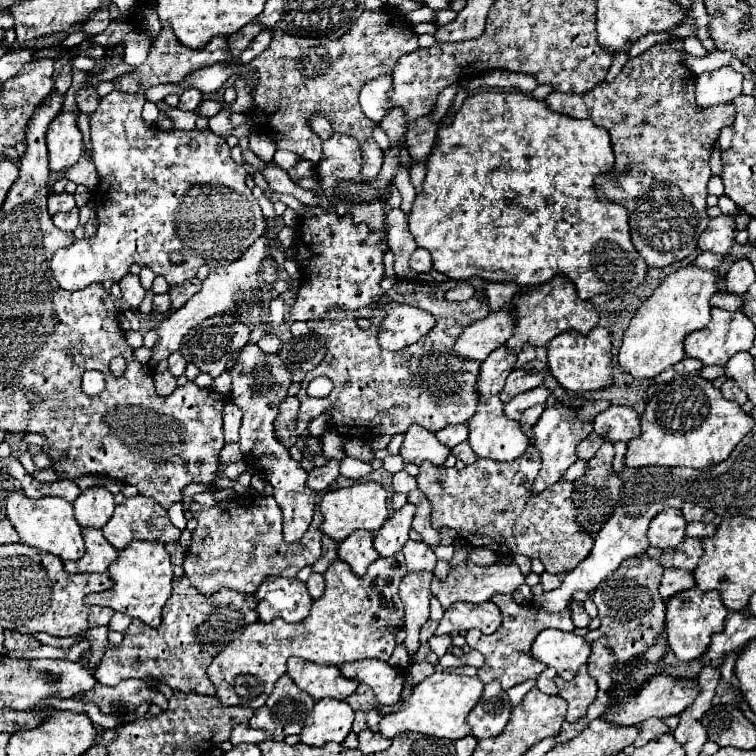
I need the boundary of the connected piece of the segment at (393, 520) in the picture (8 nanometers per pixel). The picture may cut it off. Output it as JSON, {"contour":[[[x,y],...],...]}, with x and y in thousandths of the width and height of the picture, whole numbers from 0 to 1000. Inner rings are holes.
{"contour":[[[540,665],[519,684],[513,684],[500,702],[495,702],[495,726],[500,729],[503,737],[519,737],[534,724],[534,718],[540,716],[545,681],[548,681],[548,668]]]}

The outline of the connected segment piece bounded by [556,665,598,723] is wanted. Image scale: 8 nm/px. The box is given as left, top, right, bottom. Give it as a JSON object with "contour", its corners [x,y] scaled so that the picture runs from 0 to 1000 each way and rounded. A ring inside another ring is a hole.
{"contour":[[[778,880],[765,885],[762,896],[757,901],[746,901],[743,896],[735,896],[735,906],[741,911],[741,922],[751,930],[749,954],[759,956],[770,948],[775,948],[775,938],[780,930],[786,930],[791,909],[788,901],[778,893]]]}

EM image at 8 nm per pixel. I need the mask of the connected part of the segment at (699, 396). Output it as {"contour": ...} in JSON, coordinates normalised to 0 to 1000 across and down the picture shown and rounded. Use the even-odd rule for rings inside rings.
{"contour":[[[926,496],[894,499],[881,507],[854,536],[847,554],[849,573],[831,586],[825,612],[828,618],[915,618],[934,620],[955,612],[976,583],[995,567],[997,554],[979,541],[976,533],[960,530],[952,515],[942,512]]]}

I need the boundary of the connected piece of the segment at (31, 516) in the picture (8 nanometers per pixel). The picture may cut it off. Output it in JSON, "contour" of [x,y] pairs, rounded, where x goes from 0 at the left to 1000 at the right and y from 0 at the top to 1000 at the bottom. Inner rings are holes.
{"contour":[[[32,652],[13,655],[5,663],[8,684],[19,694],[19,700],[26,708],[26,716],[34,721],[42,721],[48,726],[63,729],[82,742],[87,739],[106,739],[111,734],[111,713],[108,713],[108,700],[103,689],[98,687],[95,665],[90,665],[82,657],[53,657],[53,660],[40,660]]]}

